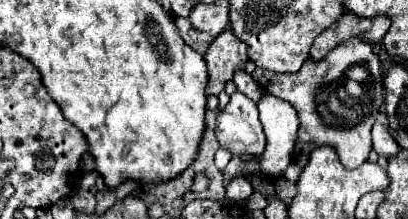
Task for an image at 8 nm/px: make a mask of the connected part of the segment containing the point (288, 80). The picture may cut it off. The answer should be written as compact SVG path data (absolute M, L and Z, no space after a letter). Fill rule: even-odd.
M349 39L343 45L335 47L323 61L305 61L297 73L273 73L265 69L255 69L253 79L263 87L265 93L289 101L299 115L299 137L295 141L293 159L305 167L313 147L329 145L337 151L345 169L357 169L369 159L371 153L371 127L381 113L383 105L383 75L381 63L373 53L371 45L359 39ZM353 65L367 69L369 91L349 91L353 89L347 81L347 71ZM345 79L345 81L341 81Z

